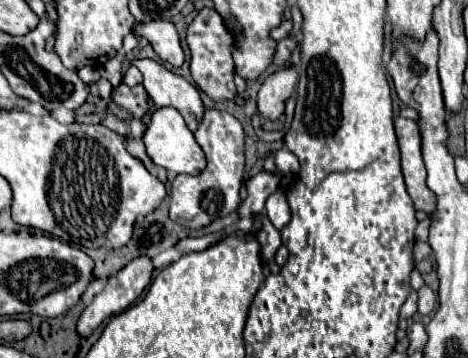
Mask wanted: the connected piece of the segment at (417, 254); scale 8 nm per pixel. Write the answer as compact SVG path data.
M416 241L414 245L414 260L419 264L423 259L432 254L432 249L427 242Z

